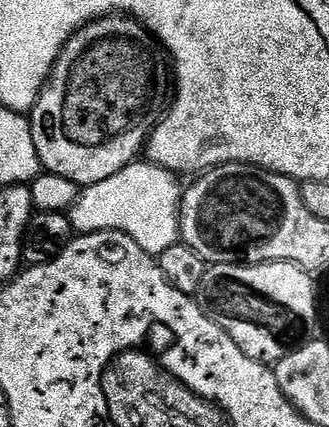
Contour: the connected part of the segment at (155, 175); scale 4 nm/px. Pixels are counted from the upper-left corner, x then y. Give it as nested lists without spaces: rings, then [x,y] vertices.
[[[135,162],[120,170],[104,182],[89,185],[90,212],[69,213],[71,229],[75,233],[119,232],[149,256],[158,257],[168,250],[168,246],[179,243],[178,207],[182,205],[183,185],[178,185],[179,177],[149,162]]]

